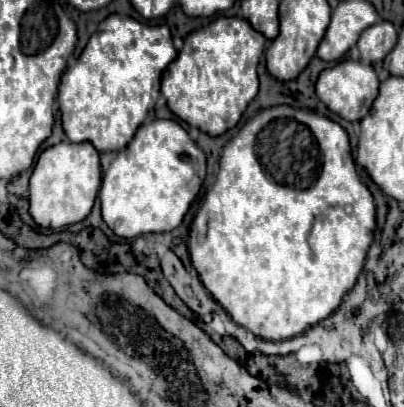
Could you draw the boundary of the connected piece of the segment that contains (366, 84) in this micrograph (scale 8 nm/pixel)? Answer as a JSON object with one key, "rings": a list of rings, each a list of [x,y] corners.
{"rings":[[[344,60],[344,62],[338,62],[336,66],[332,68],[326,68],[320,72],[318,76],[318,82],[316,82],[316,96],[338,116],[342,116],[344,120],[362,120],[374,98],[378,96],[378,86],[380,86],[380,80],[374,72],[374,68],[370,64],[362,64],[358,60]]]}

